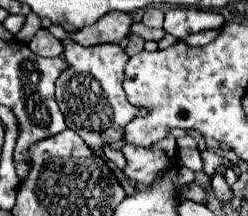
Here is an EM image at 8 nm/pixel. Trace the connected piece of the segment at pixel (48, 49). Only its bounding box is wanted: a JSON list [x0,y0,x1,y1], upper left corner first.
[31,28,63,56]

